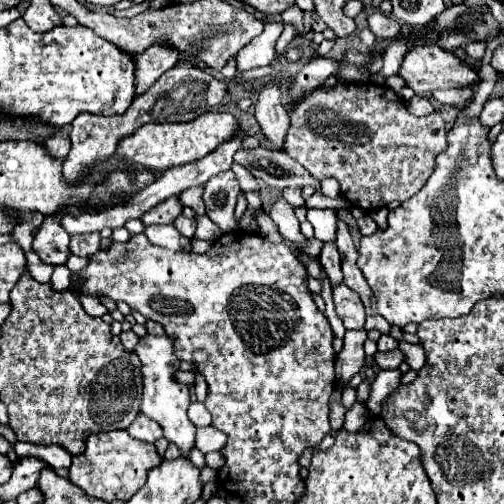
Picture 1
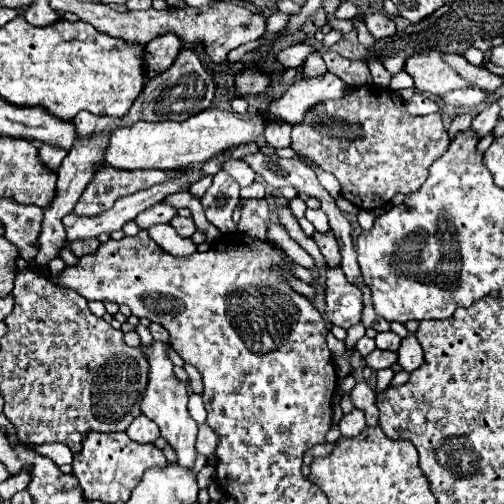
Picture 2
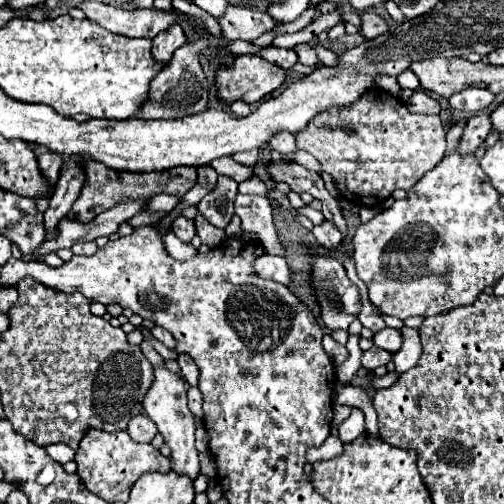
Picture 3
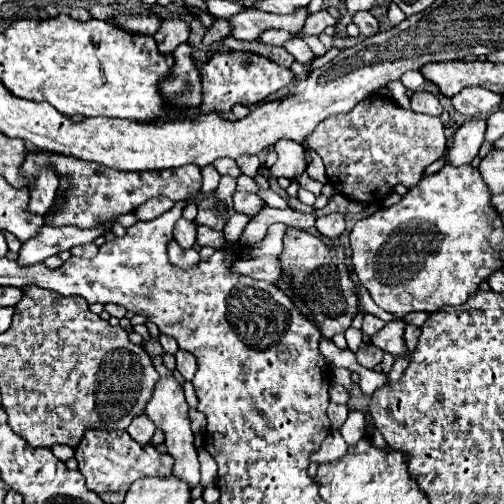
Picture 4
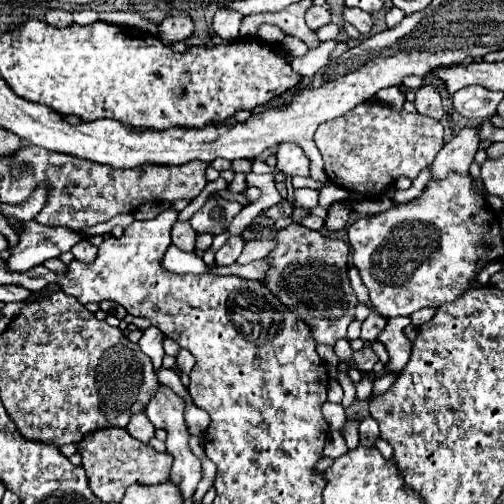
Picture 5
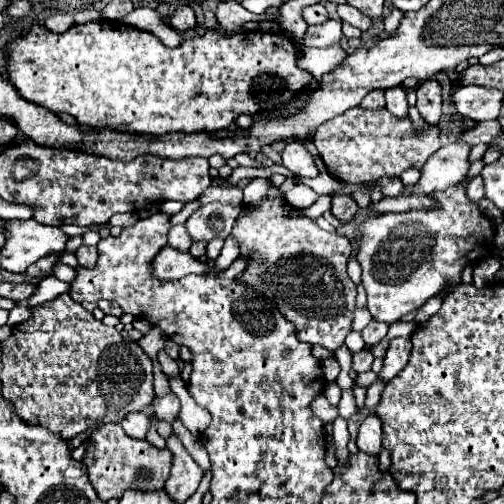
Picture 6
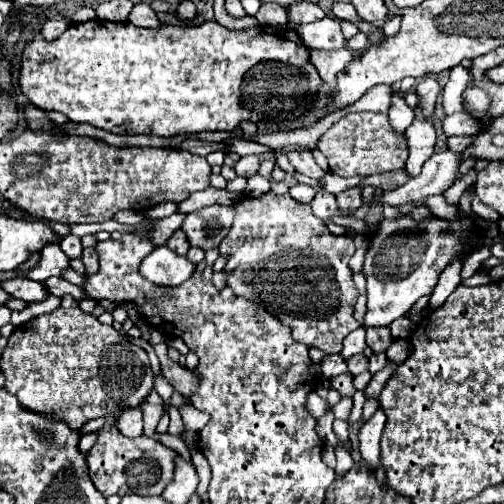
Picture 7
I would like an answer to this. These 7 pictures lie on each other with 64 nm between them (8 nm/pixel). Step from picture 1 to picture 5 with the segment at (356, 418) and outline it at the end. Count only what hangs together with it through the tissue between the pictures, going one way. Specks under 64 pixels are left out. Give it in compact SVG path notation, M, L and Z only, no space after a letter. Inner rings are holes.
M352 420L352 422L346 422L346 426L344 426L344 430L342 430L342 436L344 436L344 440L346 440L346 444L348 444L350 450L354 450L354 448L360 444L358 426L360 426L360 422L358 422L358 420Z

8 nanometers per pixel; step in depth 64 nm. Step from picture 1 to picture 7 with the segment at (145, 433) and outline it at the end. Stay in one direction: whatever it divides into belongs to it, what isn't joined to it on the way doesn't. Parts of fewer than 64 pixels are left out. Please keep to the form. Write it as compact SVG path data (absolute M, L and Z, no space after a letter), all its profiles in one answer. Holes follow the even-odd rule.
M132 408L132 410L126 410L120 414L118 422L116 422L118 430L124 434L124 436L130 436L130 438L136 438L136 436L142 436L142 428L144 428L144 422L142 422L142 410L140 408Z

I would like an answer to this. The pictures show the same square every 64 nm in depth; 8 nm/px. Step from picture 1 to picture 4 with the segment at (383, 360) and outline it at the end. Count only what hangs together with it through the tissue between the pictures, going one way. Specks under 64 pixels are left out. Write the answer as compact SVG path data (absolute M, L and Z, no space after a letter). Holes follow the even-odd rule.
M366 344L366 346L362 346L362 348L358 350L356 358L358 358L358 364L360 364L360 366L364 366L364 368L370 368L370 370L372 370L376 364L380 364L380 362L382 362L384 352L382 352L380 348L376 348L374 344Z

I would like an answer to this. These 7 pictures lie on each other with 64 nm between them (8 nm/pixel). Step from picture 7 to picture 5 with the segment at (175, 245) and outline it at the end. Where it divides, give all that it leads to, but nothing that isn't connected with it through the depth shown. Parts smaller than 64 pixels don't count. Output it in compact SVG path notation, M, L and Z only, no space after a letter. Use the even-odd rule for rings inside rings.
M176 222L172 226L172 244L176 244L180 250L192 252L194 240L196 240L196 232L192 232L192 226L188 222Z

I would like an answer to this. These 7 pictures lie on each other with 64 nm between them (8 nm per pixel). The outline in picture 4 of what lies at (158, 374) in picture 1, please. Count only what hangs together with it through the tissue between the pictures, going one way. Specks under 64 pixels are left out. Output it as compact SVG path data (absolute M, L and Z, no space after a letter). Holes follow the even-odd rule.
M174 374L160 378L156 382L156 388L152 392L152 398L146 404L146 416L160 428L166 436L164 444L168 448L168 454L174 458L174 476L180 480L188 480L190 486L200 482L200 464L196 456L196 446L194 446L194 434L190 430L190 418L188 418L188 404L184 398L184 390L180 380L176 380Z

